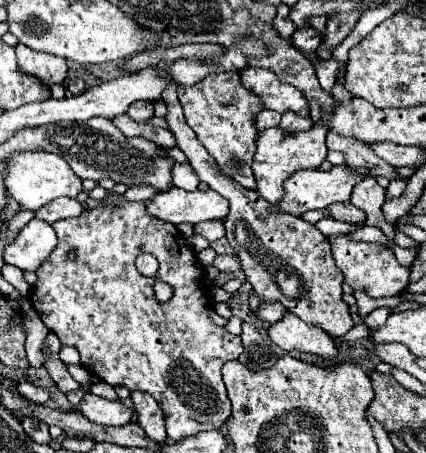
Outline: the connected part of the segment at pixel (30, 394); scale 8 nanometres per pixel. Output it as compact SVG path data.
M27 381L19 383L17 389L19 389L19 393L21 393L23 397L27 397L27 399L33 401L33 403L45 403L45 401L49 399L49 393L47 393L47 391L43 391L41 387L35 387L35 385L27 383Z

